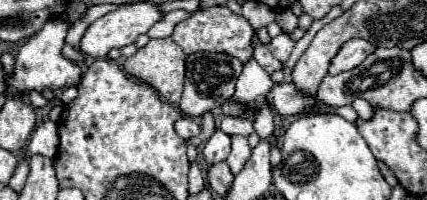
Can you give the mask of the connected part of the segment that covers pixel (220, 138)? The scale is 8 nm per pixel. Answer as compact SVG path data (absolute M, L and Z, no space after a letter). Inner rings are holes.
M217 129L215 135L203 147L203 159L207 165L221 163L227 159L229 151L231 151L231 137L227 133L223 133L221 129Z

